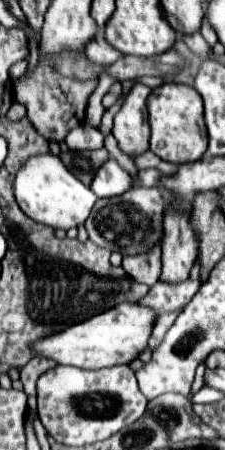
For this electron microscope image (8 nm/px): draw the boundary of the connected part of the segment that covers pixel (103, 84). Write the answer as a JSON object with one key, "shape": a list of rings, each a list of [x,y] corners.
{"shape":[[[102,75],[98,83],[100,85],[94,89],[92,97],[88,99],[88,109],[86,109],[86,123],[90,123],[92,127],[100,127],[100,121],[104,115],[104,107],[100,103],[102,103],[102,97],[106,95],[106,91],[110,89],[110,85],[114,83],[114,79],[108,75]]]}

